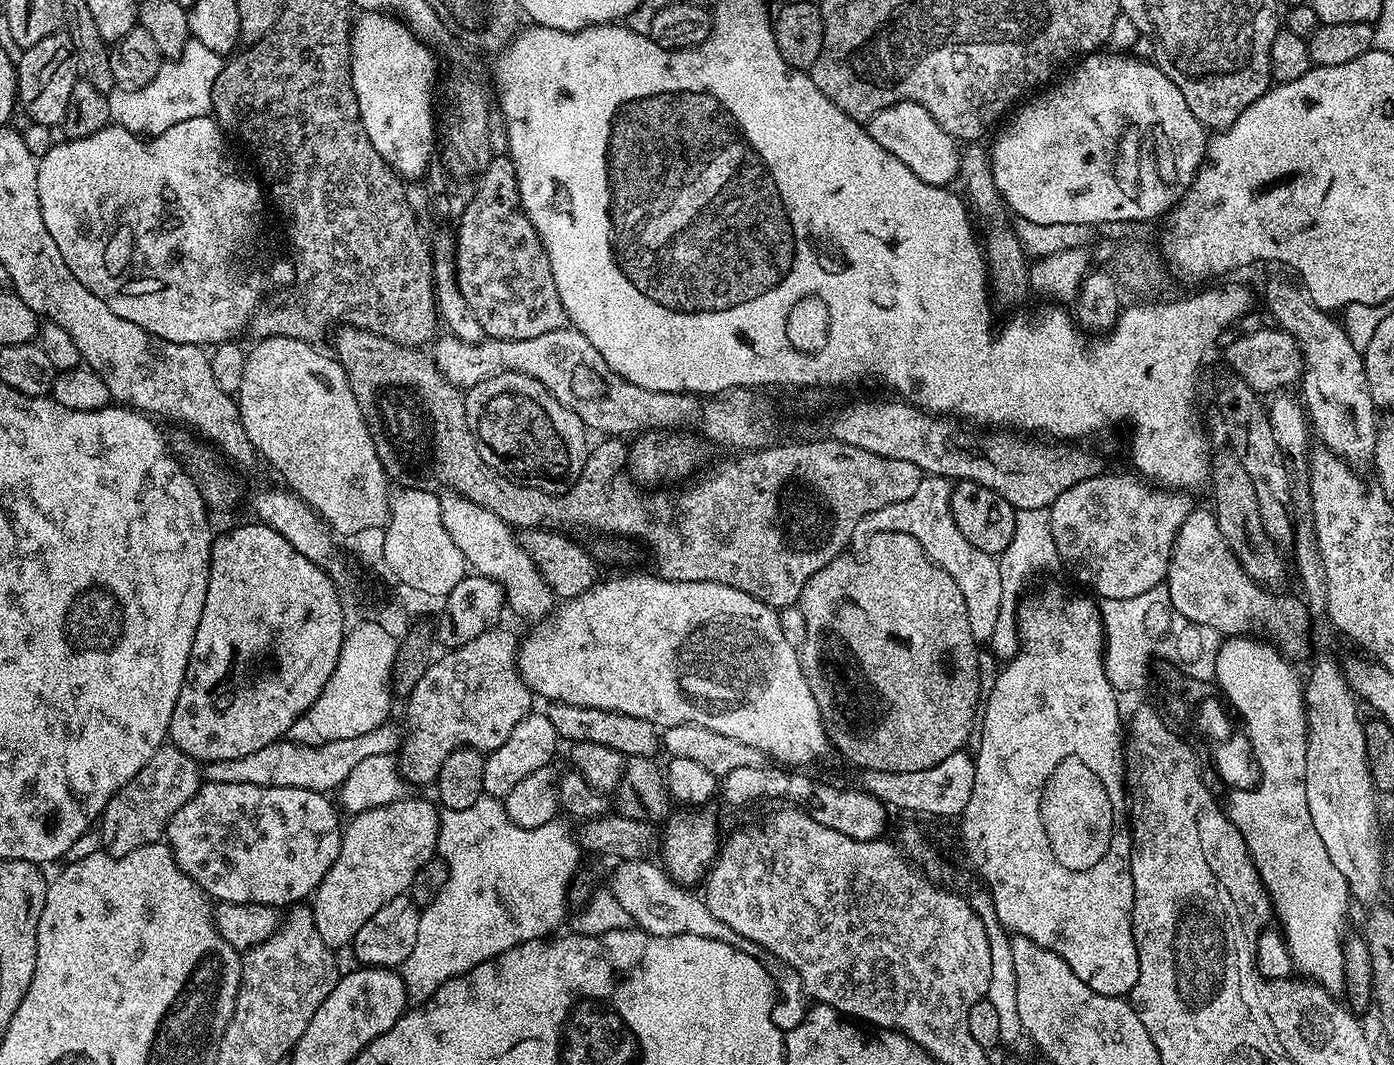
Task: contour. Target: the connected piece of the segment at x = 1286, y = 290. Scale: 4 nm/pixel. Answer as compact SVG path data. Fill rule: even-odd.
M1272 276L1264 284L1264 292L1268 295L1268 312L1275 323L1285 332L1296 338L1300 353L1303 354L1304 373L1300 379L1302 386L1302 400L1311 422L1313 431L1320 436L1329 451L1351 465L1368 465L1373 461L1376 452L1378 434L1378 409L1369 392L1369 382L1366 379L1364 355L1361 349L1354 346L1345 330L1332 318L1325 309L1316 307L1307 295L1295 283L1283 280L1280 276Z

